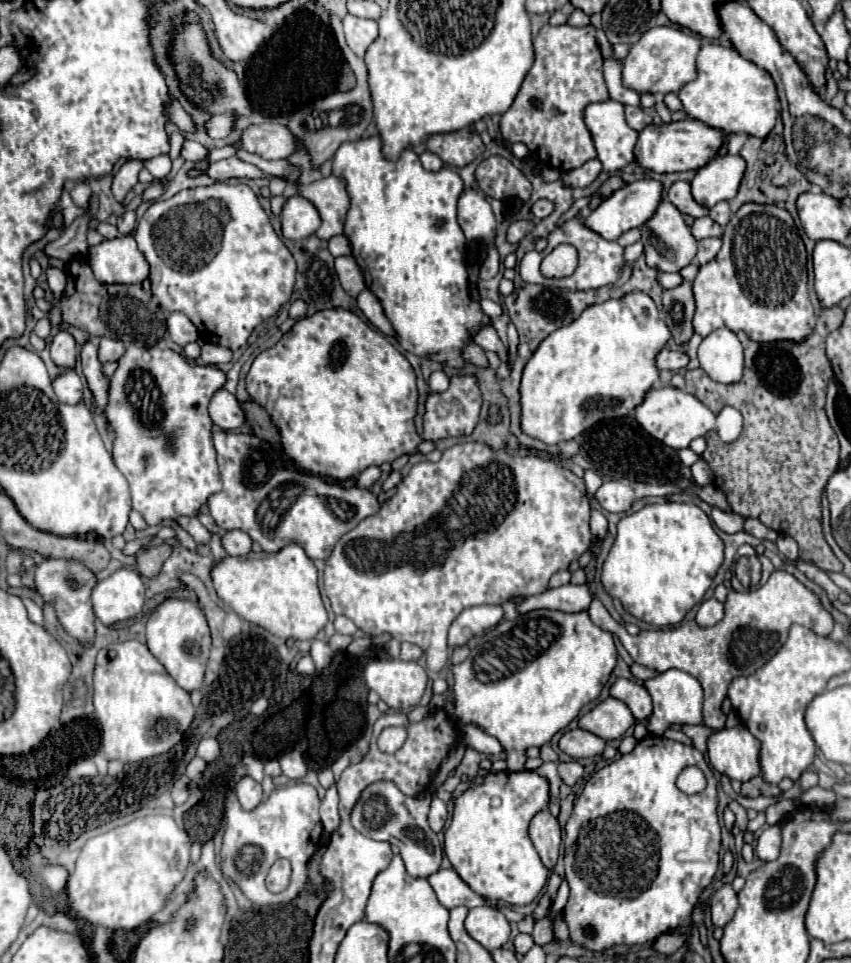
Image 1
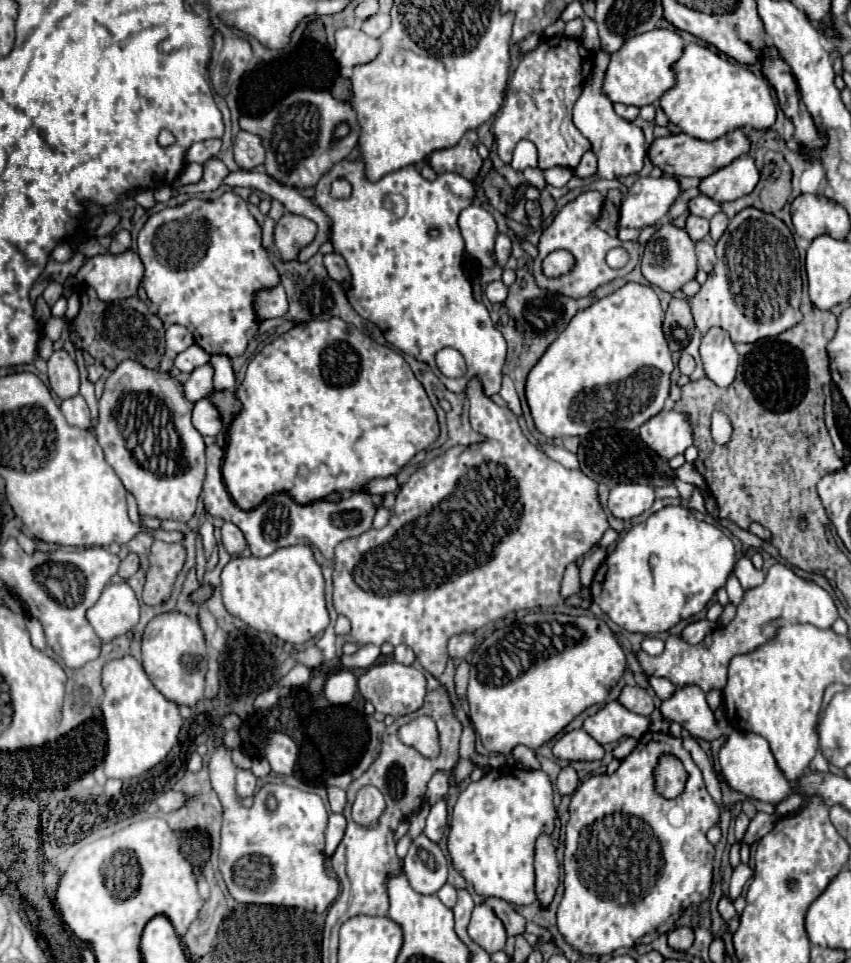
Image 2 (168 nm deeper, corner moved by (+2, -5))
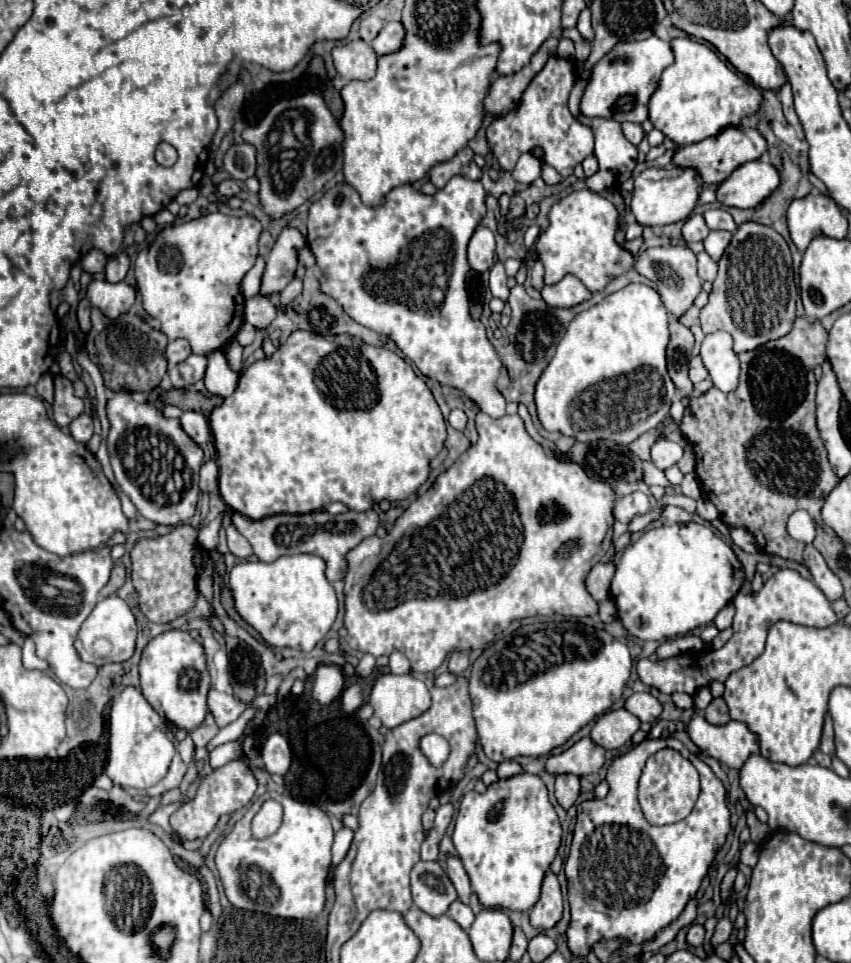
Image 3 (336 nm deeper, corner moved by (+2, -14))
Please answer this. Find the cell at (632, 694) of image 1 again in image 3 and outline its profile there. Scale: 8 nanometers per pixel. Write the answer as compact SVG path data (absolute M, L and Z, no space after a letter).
M634 693L626 701L626 709L632 715L636 715L640 721L646 721L646 723L658 721L658 717L662 713L660 701L656 697L652 697L650 693Z

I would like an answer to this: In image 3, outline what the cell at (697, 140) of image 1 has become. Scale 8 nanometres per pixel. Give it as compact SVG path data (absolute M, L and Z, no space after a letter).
M726 127L724 131L720 131L714 137L708 137L704 141L698 141L698 143L678 149L674 155L674 163L680 167L694 167L706 185L720 185L734 169L738 169L740 165L744 165L748 161L760 159L766 151L768 151L768 143L760 131Z

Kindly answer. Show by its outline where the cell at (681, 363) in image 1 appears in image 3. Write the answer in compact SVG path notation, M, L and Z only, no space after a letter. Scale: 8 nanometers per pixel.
M700 355L692 357L692 359L690 359L690 379L692 379L692 383L698 383L698 381L702 381L702 379L706 379L706 377L708 377L708 371L706 371Z

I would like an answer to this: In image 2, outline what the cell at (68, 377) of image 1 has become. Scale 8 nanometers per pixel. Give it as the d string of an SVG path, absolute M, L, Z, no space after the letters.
M76 394L72 398L62 400L60 410L66 416L70 426L76 426L76 428L88 428L90 426L90 410L88 410L88 404L82 398L82 394Z

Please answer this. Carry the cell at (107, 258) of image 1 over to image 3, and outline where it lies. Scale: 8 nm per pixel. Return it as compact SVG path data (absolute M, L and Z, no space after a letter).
M94 279L88 285L86 297L108 319L118 319L120 315L124 315L134 305L136 291L128 283L124 283L124 281L108 283L104 279Z

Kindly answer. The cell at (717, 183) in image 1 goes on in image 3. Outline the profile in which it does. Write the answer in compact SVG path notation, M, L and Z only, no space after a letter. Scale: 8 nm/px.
M768 159L748 161L716 189L718 201L728 207L752 209L760 205L780 183L776 167Z

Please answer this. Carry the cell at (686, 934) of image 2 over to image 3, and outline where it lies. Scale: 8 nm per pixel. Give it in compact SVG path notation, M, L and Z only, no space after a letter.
M692 923L690 929L688 929L688 943L694 945L694 947L700 947L704 943L704 925L698 925L698 923Z

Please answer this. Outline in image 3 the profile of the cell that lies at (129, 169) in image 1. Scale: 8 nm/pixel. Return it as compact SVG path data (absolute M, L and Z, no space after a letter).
M90 251L88 255L82 257L80 267L82 267L82 271L86 271L90 275L96 275L96 273L102 273L104 271L106 261L108 261L108 257L102 251Z

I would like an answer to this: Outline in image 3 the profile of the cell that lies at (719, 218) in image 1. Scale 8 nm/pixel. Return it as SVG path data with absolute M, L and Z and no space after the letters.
M710 231L710 235L704 239L704 251L714 259L714 261L720 261L724 249L728 247L732 239L732 233L728 231Z

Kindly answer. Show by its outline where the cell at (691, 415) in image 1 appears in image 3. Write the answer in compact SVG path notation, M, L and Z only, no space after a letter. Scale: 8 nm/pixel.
M660 435L660 439L652 445L652 463L654 463L658 469L662 469L662 471L666 471L668 467L676 465L676 463L682 459L682 455L684 455L682 445L678 445L678 443L674 443L674 441L668 441L668 439L664 439L662 435Z

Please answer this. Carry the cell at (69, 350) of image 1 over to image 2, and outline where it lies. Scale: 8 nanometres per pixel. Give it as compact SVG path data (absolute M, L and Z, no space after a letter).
M54 350L54 354L48 358L48 378L52 390L62 400L78 394L78 386L80 386L78 366L66 350Z

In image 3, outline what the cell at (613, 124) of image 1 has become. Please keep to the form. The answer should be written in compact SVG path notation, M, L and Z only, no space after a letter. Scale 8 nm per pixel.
M580 115L578 121L594 129L594 155L600 163L600 171L592 177L586 177L588 189L602 191L606 187L616 187L622 177L630 175L636 167L636 147L624 139L620 123L612 123L612 119L584 119L584 115Z

